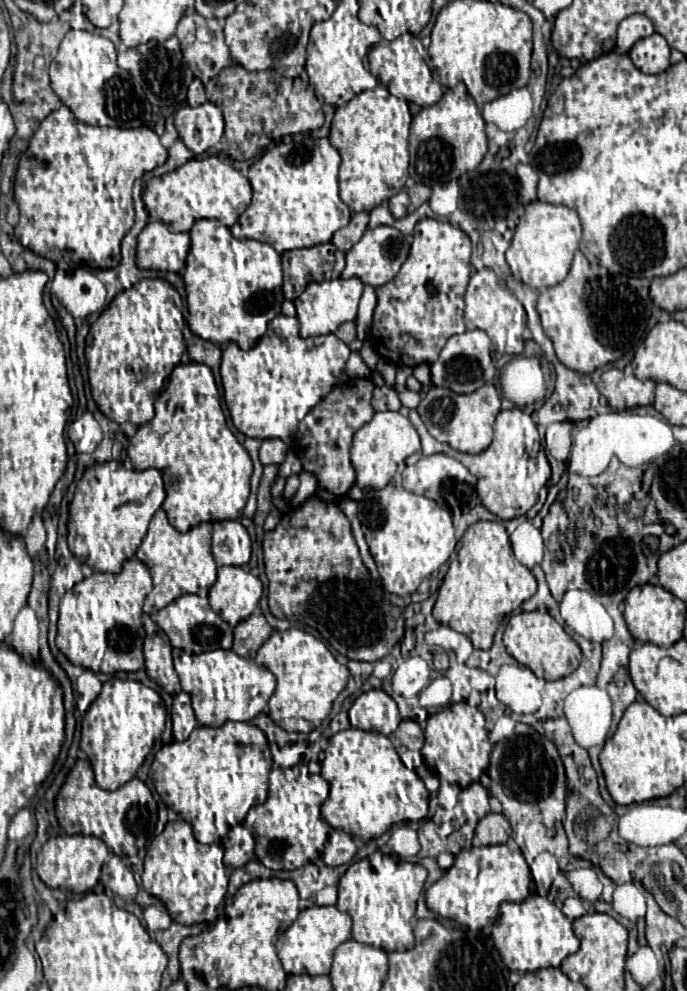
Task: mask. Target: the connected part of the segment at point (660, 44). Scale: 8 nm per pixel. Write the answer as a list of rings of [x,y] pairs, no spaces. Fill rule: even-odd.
[[[657,32],[637,40],[633,44],[633,50],[629,50],[631,62],[645,74],[659,74],[667,70],[671,66],[669,56],[671,56],[671,48],[667,40]]]

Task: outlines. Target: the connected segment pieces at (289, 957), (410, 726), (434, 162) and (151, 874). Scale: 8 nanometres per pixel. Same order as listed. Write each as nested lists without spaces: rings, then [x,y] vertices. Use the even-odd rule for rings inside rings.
[[[311,906],[301,910],[297,920],[279,936],[277,954],[287,974],[329,974],[333,952],[339,944],[351,938],[351,918],[349,914],[337,910],[335,906]]]
[[[403,720],[399,728],[389,736],[393,746],[397,746],[397,754],[401,754],[401,762],[409,766],[411,770],[417,770],[423,766],[423,730],[417,722],[413,720]]]
[[[465,84],[447,88],[437,104],[425,106],[417,116],[413,116],[409,134],[409,176],[415,182],[425,186],[447,184],[463,176],[465,172],[475,170],[485,154],[485,122],[481,110],[469,96]]]
[[[183,820],[167,822],[165,830],[153,838],[145,856],[143,888],[157,896],[169,910],[169,916],[177,924],[214,923],[217,908],[223,902],[229,882],[223,862],[224,848],[221,844],[199,844],[193,836],[191,824]]]

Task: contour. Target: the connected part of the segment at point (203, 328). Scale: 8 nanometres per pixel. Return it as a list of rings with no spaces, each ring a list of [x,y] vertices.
[[[197,220],[189,230],[189,236],[191,236],[191,250],[185,264],[183,282],[185,282],[186,306],[189,311],[186,320],[191,332],[213,344],[223,344],[233,340],[243,350],[253,348],[255,342],[265,334],[267,324],[277,314],[281,314],[281,304],[283,304],[281,256],[269,244],[257,240],[235,240],[231,236],[231,230],[217,220]]]

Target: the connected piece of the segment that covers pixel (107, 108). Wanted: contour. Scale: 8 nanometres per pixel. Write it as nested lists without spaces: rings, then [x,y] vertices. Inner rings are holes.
[[[69,30],[49,66],[49,78],[53,92],[71,108],[75,118],[85,124],[139,128],[151,120],[151,104],[145,98],[145,92],[139,86],[133,86],[133,78],[127,70],[117,66],[113,42],[99,34]]]

